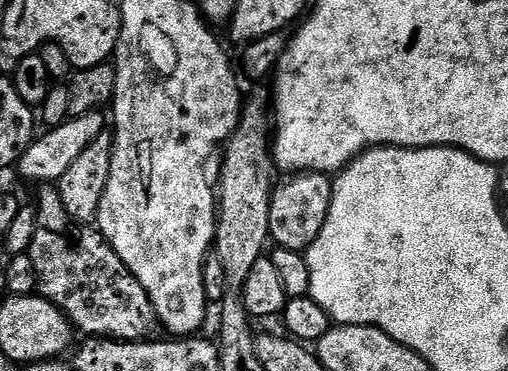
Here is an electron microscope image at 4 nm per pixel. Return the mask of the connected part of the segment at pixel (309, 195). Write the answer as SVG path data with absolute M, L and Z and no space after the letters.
M294 172L273 190L269 203L269 238L278 248L306 253L327 224L333 201L333 180L323 172Z

